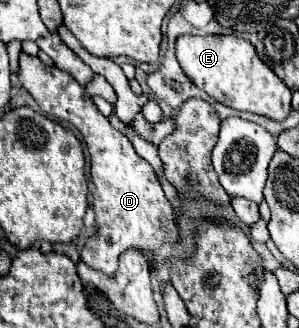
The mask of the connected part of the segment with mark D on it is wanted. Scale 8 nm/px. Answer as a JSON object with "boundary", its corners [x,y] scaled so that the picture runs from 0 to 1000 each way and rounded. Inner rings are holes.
{"boundary":[[[67,165],[60,238],[74,262],[114,293],[147,348],[221,366],[268,396],[301,463],[301,543],[314,561],[308,634],[321,652],[321,707],[274,762],[274,799],[355,841],[381,841],[395,817],[395,780],[415,762],[468,756],[488,768],[522,762],[542,744],[582,744],[595,732],[595,701],[582,689],[575,628],[548,598],[548,579],[522,549],[508,506],[468,470],[455,470],[448,445],[408,402],[368,384],[361,360],[334,348],[281,268],[241,232],[201,220],[201,207],[154,201],[134,177],[87,165]]]}

